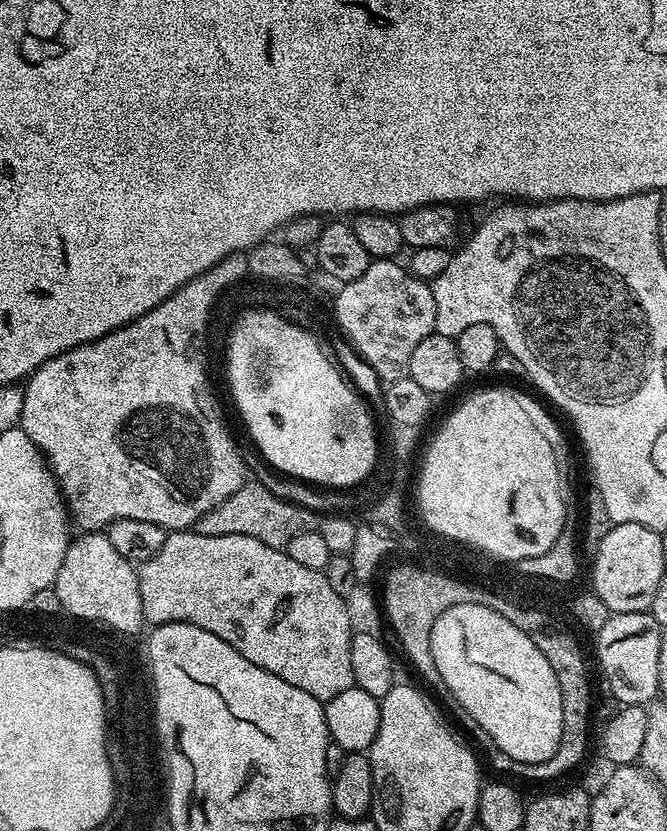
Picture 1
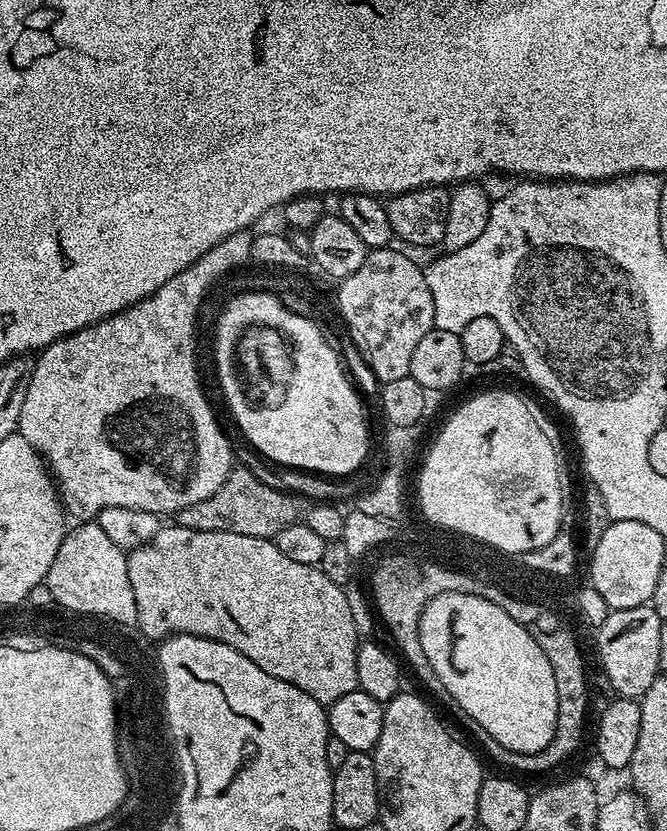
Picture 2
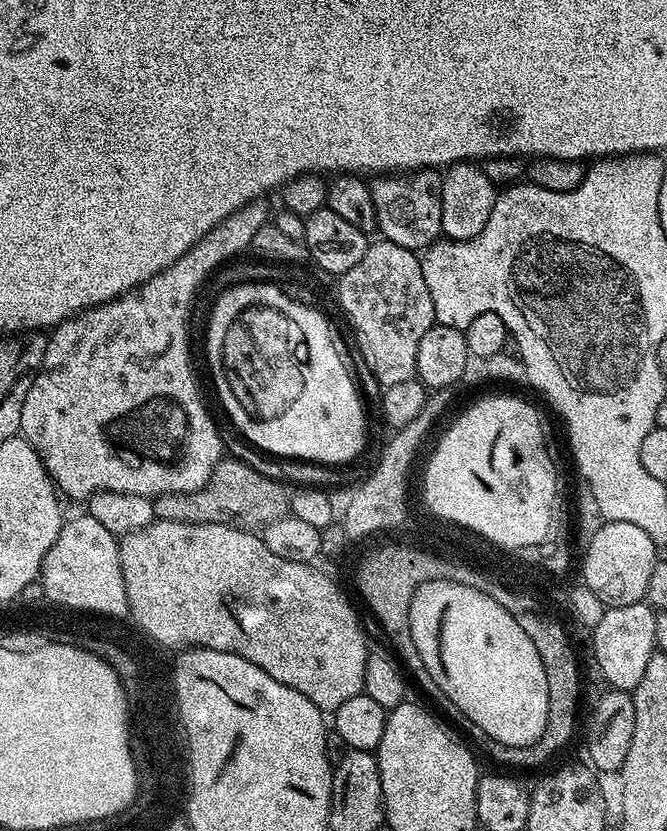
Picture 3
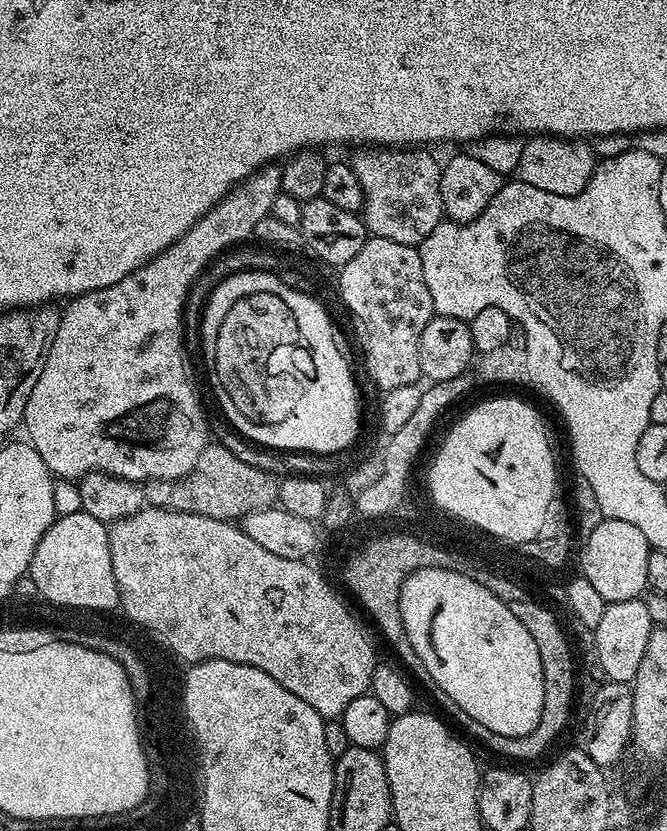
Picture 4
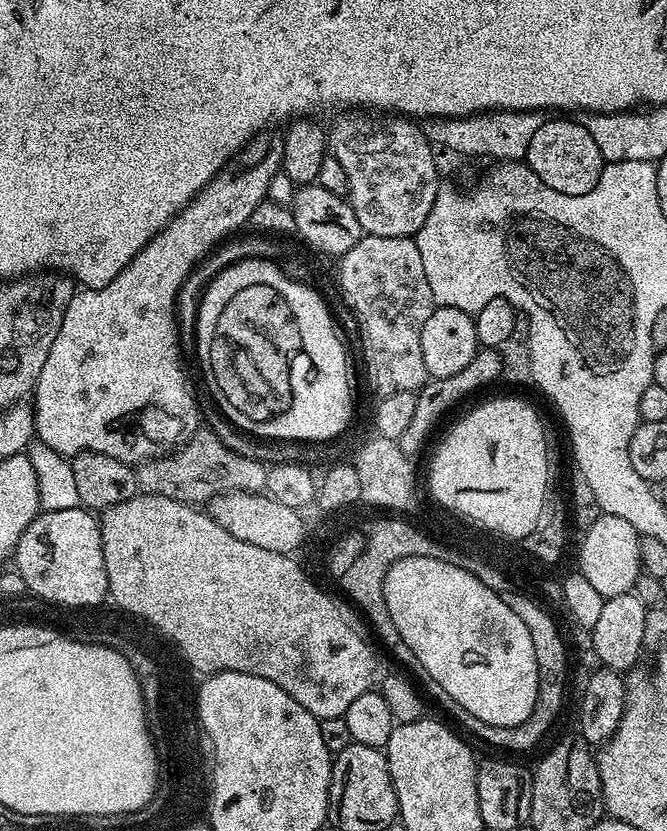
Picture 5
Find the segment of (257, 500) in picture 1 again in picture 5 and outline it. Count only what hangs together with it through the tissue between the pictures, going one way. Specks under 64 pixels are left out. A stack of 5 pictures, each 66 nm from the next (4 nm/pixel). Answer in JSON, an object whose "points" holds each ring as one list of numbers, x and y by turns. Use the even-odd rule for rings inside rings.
{"points":[[200,430,172,455,144,461,135,469,135,474,137,485,149,496,204,506,223,492,264,492,268,470,269,465,263,459,238,454,231,443,219,440,212,430]]}

